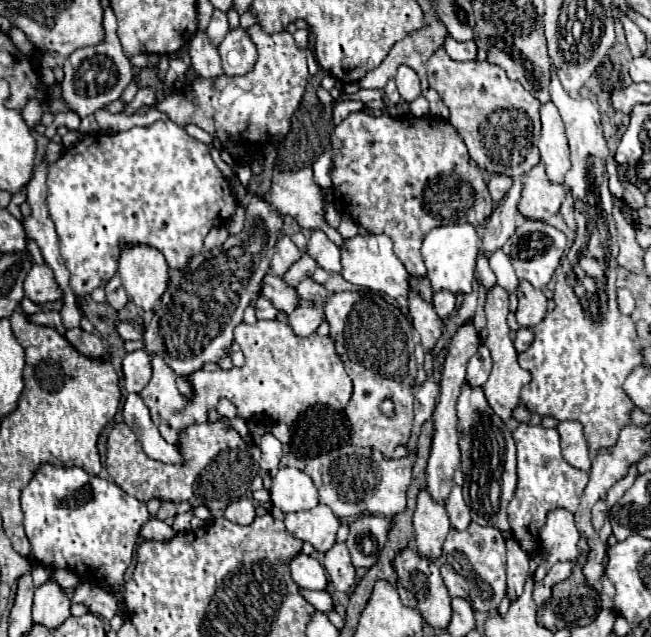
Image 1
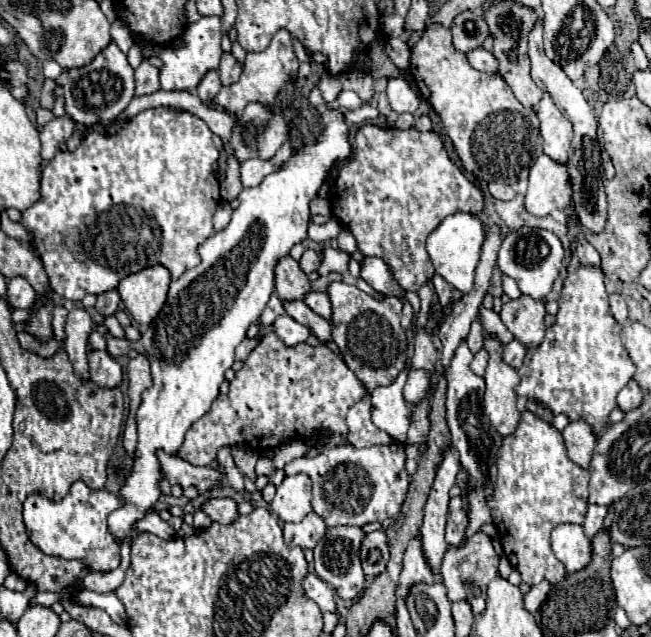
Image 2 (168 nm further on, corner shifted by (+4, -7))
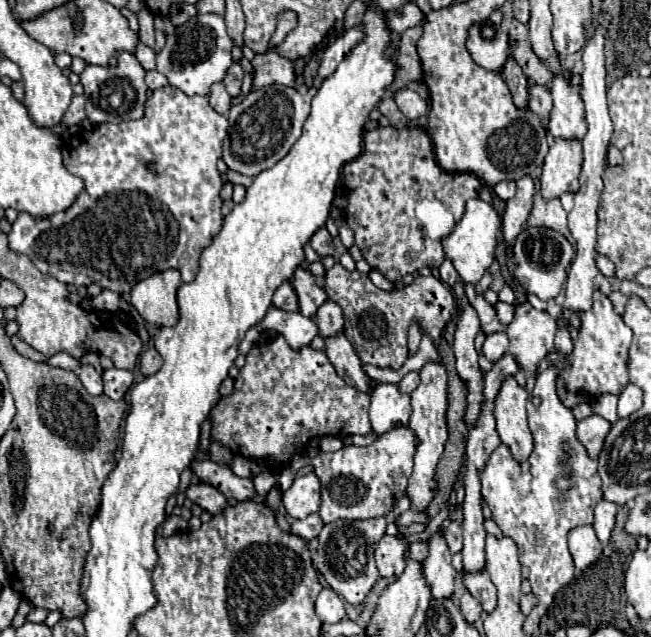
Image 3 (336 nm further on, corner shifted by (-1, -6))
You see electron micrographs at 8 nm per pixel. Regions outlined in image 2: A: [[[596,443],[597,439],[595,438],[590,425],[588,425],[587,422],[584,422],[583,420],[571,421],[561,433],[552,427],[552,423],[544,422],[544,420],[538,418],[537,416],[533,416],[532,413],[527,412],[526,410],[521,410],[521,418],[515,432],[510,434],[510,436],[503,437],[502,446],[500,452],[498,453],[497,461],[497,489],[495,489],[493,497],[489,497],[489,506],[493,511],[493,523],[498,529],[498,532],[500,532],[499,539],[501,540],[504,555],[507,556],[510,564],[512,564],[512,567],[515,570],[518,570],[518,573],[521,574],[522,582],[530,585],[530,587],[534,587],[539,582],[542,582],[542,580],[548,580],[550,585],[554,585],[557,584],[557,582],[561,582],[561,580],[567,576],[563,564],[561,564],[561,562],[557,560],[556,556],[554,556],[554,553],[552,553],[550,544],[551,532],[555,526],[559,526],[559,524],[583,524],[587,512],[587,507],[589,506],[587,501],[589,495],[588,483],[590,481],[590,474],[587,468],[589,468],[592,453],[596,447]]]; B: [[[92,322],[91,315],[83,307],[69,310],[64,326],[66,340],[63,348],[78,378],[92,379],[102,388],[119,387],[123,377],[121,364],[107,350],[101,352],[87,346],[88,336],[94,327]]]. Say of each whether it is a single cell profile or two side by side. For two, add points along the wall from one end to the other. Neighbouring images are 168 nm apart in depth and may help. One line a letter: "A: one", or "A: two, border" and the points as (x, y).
A: two, border (561, 433), (566, 455), (575, 464), (586, 469)
B: two, border (88, 347), (86, 358), (89, 378)

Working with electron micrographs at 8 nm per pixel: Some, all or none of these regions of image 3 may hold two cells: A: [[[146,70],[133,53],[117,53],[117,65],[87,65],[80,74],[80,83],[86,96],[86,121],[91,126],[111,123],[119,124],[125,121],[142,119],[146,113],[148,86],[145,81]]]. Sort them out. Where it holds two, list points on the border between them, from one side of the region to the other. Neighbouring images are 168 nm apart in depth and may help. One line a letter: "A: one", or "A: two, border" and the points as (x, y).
A: one

